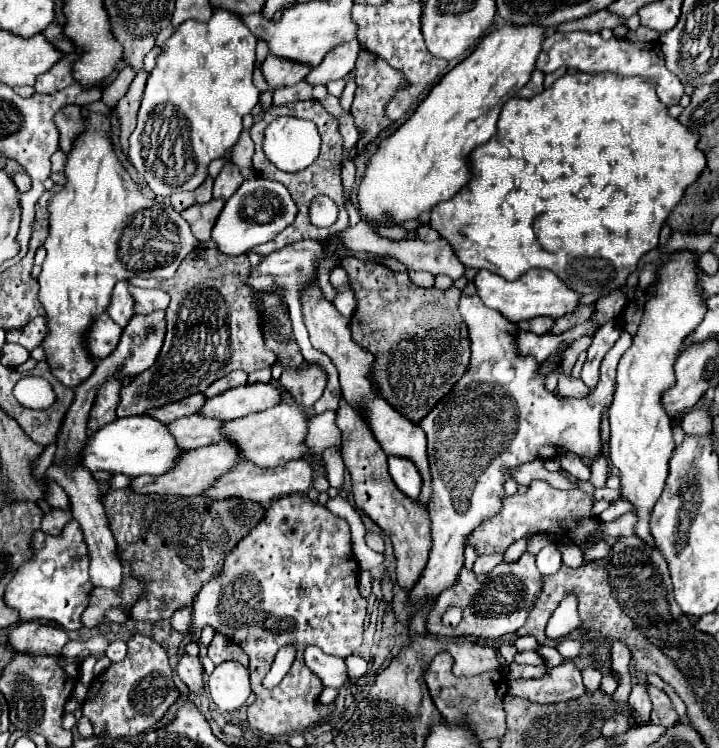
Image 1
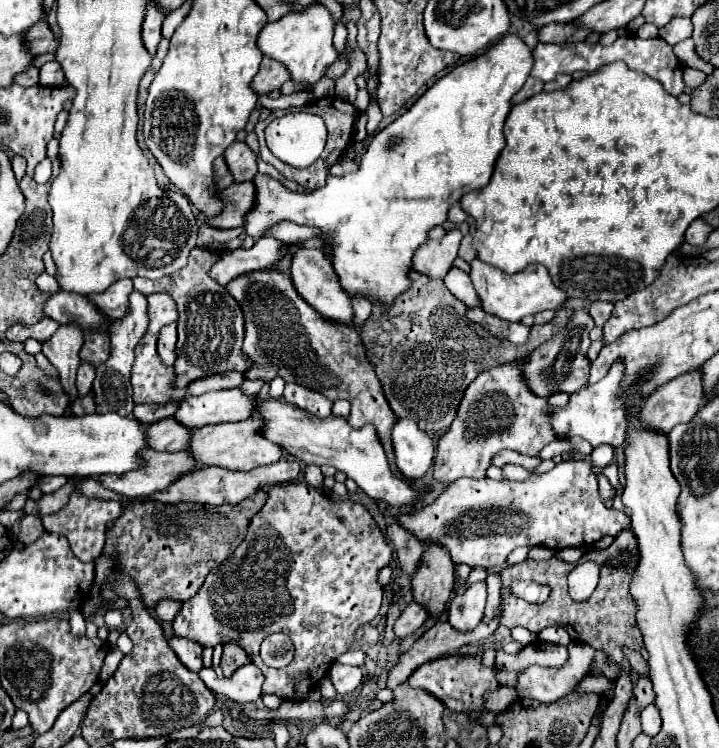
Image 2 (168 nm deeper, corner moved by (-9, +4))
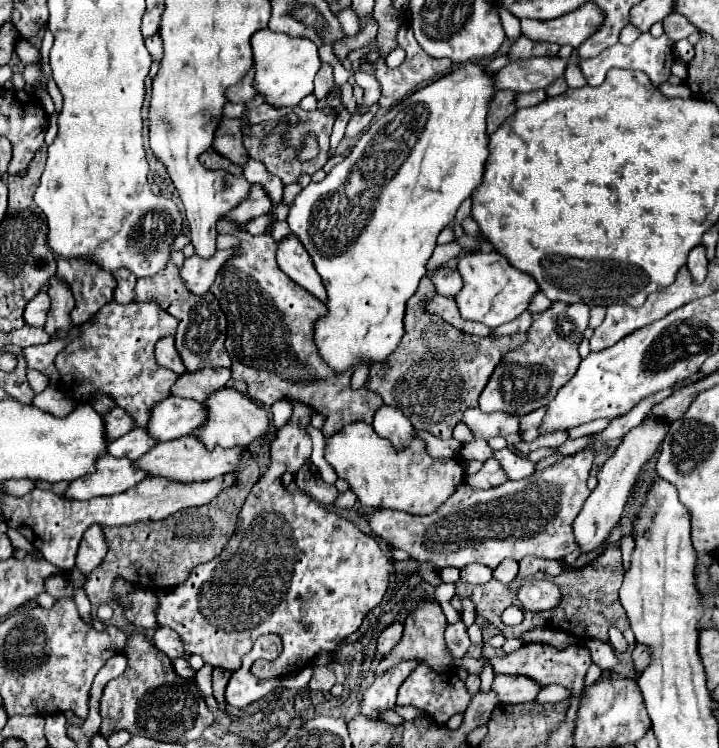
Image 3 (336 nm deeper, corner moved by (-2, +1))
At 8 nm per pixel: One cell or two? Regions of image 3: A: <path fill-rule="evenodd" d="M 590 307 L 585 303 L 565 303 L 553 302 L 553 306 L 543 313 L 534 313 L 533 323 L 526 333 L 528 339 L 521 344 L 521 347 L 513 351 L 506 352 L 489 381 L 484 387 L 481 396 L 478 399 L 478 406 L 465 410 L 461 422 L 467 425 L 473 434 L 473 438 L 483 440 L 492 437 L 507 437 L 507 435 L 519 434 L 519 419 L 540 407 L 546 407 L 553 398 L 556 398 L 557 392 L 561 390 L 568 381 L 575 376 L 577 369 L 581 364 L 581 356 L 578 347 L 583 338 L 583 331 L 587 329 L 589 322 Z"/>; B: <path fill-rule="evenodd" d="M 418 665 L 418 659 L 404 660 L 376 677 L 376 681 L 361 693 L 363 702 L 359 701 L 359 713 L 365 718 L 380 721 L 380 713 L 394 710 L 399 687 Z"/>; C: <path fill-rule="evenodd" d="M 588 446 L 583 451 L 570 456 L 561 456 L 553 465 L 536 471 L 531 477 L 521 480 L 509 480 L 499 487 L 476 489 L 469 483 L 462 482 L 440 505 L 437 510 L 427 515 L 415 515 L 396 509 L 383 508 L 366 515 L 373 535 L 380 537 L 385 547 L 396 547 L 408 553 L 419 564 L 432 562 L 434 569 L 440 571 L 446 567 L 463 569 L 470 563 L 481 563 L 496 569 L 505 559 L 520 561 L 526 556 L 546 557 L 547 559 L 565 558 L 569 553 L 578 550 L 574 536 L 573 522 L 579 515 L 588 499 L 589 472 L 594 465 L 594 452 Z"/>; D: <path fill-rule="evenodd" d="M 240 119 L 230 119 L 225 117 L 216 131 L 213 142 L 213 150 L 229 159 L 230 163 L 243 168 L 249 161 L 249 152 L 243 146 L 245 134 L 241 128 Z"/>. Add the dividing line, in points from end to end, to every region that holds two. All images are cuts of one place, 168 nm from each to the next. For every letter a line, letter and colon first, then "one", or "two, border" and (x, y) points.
A: two, border (477, 406), (485, 412), (501, 411), (503, 413), (517, 414), (520, 417)
B: one
C: one
D: one

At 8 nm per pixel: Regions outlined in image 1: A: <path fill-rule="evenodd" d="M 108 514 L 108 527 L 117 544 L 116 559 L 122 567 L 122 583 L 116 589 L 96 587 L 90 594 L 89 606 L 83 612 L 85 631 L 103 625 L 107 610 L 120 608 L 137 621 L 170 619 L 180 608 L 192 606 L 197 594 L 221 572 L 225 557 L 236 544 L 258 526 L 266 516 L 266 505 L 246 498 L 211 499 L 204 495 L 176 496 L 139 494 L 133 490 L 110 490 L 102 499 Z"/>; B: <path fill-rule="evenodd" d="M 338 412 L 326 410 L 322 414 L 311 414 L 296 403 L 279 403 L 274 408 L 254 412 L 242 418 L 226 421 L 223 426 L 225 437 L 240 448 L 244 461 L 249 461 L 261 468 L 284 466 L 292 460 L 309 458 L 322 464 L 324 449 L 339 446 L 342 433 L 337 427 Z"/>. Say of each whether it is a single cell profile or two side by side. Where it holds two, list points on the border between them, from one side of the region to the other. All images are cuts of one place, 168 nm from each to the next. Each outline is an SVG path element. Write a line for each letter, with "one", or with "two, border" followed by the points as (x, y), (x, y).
A: two, border (117, 549), (133, 572), (146, 583), (145, 593), (129, 611), (131, 615)
B: two, border (312, 414), (307, 422), (307, 435), (305, 439), (305, 443), (310, 448), (309, 457)

